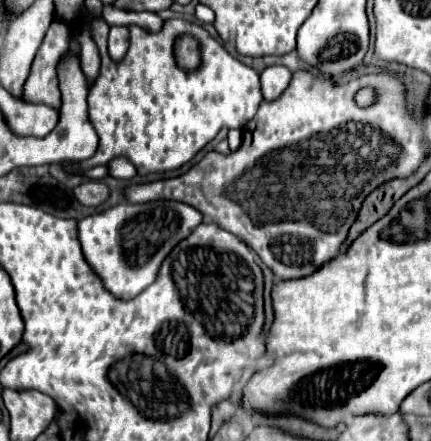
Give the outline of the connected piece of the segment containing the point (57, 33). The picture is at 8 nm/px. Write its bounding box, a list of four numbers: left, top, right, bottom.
[24,20,70,109]

